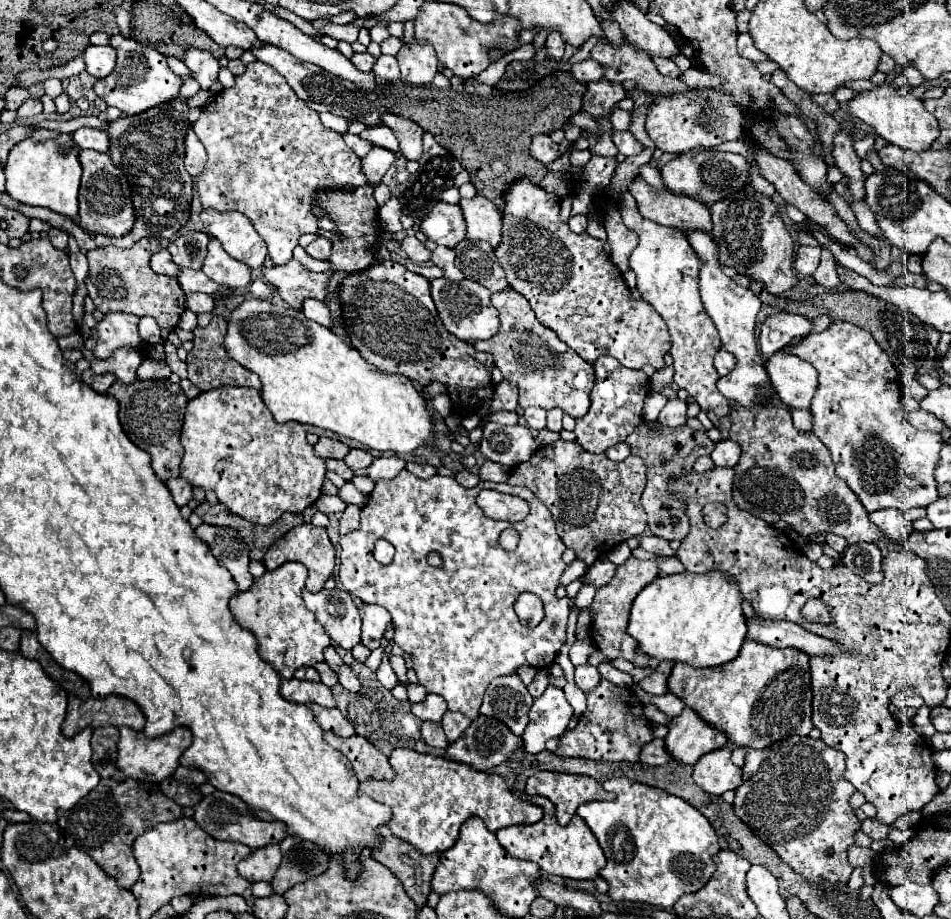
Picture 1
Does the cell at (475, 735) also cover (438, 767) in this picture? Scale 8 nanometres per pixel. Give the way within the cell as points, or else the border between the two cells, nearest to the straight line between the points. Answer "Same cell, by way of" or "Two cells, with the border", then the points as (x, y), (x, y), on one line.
Two cells, with the border (442, 754), (448, 760), (468, 765), (470, 768), (476, 769), (477, 771), (488, 772)

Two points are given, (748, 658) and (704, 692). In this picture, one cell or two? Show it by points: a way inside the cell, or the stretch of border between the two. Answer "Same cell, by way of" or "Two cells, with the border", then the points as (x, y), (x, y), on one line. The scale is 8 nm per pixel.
Same cell, by way of (733, 674), (718, 694)

